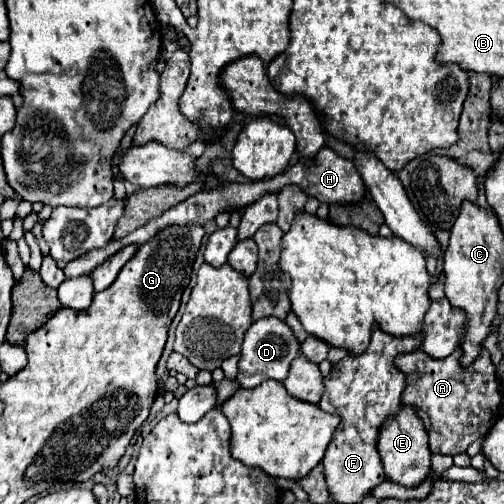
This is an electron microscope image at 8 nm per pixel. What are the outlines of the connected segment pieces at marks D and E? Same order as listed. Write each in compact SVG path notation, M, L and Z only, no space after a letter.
M276 317L260 319L260 321L252 323L250 329L246 331L246 335L244 335L236 381L242 389L252 389L266 379L284 381L286 375L288 375L290 363L298 353L300 353L300 343L296 341L294 333L290 331L290 327L284 321L280 321Z
M402 407L400 413L392 419L388 419L380 431L378 439L378 451L384 463L386 477L392 483L404 485L404 487L418 487L430 473L430 447L428 447L428 433L424 429L424 423L418 419L412 407Z

